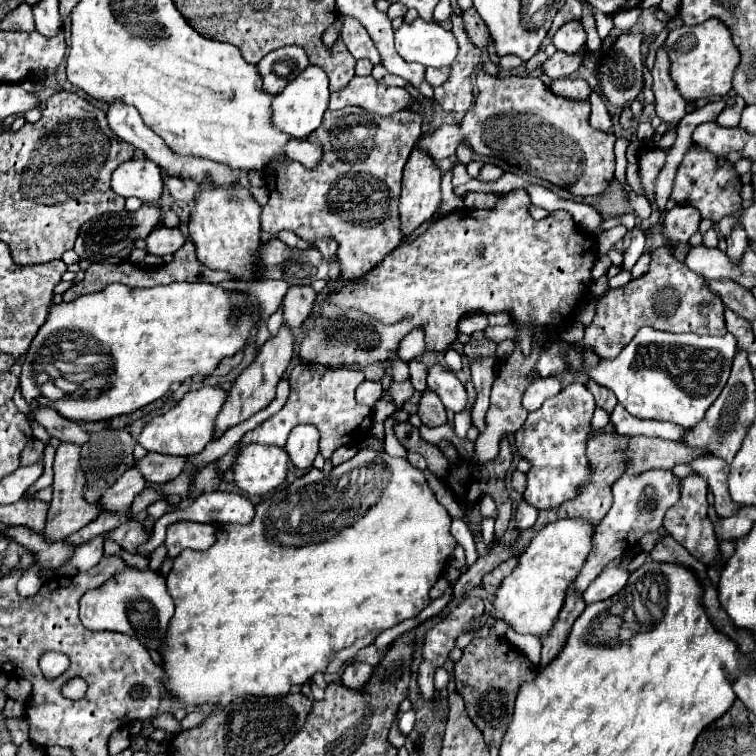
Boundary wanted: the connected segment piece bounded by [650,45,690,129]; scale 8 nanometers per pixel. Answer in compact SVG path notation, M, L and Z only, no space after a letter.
M664 45L658 49L656 63L650 73L654 79L652 91L656 95L656 115L664 123L670 123L670 129L674 129L680 123L680 119L686 115L686 107L690 103L684 101L676 85L672 85L672 77L668 73L668 49L664 49Z

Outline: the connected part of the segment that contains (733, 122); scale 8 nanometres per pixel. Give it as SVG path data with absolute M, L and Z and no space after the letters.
M736 97L736 105L734 107L724 107L724 111L718 115L716 123L720 127L736 127L738 121L740 121L742 107L744 107L744 99L742 97Z

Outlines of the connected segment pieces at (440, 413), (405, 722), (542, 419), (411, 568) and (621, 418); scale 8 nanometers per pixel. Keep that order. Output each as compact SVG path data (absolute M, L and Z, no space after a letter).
M430 389L422 391L422 397L418 401L418 415L422 423L428 427L438 427L448 422L447 412L440 397L436 397Z
M410 709L408 713L400 713L398 715L398 729L400 729L400 733L408 735L412 731L412 727L414 727L414 711Z
M572 383L556 397L542 403L540 409L528 413L526 423L516 433L518 453L530 463L528 485L524 499L538 509L554 509L564 501L578 497L582 483L592 477L592 467L586 457L586 441L594 433L592 413L594 397L582 383Z
M358 449L358 453L356 453L350 461L344 461L342 465L336 465L336 467L332 467L330 471L320 471L320 469L312 467L308 473L304 473L302 477L298 477L294 483L290 483L288 487L278 489L278 491L272 493L268 499L264 499L260 505L256 505L256 515L254 515L252 523L248 523L248 525L222 525L222 527L216 529L216 543L214 543L210 549L206 549L206 551L182 551L182 553L174 559L174 567L172 567L170 573L166 575L168 593L172 595L174 603L176 603L176 613L174 613L174 617L172 617L170 625L168 625L168 633L166 633L166 643L168 643L168 645L162 649L162 651L164 651L164 653L162 653L162 659L164 659L164 671L166 671L166 689L168 689L172 695L176 695L178 699L182 699L186 705L192 705L192 707L204 705L204 703L228 705L232 699L244 697L244 695L284 697L284 695L288 695L288 691L290 691L294 685L300 687L300 685L304 685L308 679L312 679L314 673L318 673L318 671L324 673L326 667L328 667L328 663L330 663L332 659L350 661L350 659L356 655L356 651L360 651L362 647L368 647L370 643L374 643L374 639L376 639L382 631L386 631L386 629L390 629L390 627L394 627L394 625L398 625L398 623L402 623L402 621L406 621L406 619L418 617L420 611L430 605L432 599L430 599L428 593L430 593L430 589L434 587L434 583L444 575L446 567L450 565L450 555L452 555L452 551L454 551L456 545L458 545L456 539L454 539L452 533L450 533L450 523L452 523L452 517L450 517L448 511L438 503L434 491L432 491L430 485L426 483L424 473L422 473L420 469L412 467L412 465L408 463L408 459L404 459L404 457L390 457L386 451L376 451L376 449Z
M620 403L610 413L610 423L614 431L620 435L650 435L650 437L664 437L664 439L682 439L684 427L660 421L642 421L632 417Z

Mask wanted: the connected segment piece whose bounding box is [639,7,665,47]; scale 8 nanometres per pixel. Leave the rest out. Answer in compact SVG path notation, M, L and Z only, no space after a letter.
M651 7L642 9L639 23L641 23L641 28L643 30L643 39L645 40L646 38L651 37L649 45L651 47L657 36L657 34L653 34L652 32L660 32L665 24L655 18L650 8Z

